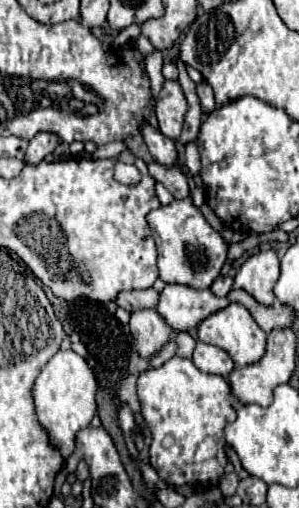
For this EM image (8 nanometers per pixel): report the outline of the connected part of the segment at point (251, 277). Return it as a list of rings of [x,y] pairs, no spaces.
[[[266,249],[252,255],[234,277],[234,289],[244,289],[258,303],[272,305],[274,303],[274,285],[280,277],[280,261],[276,251]]]

